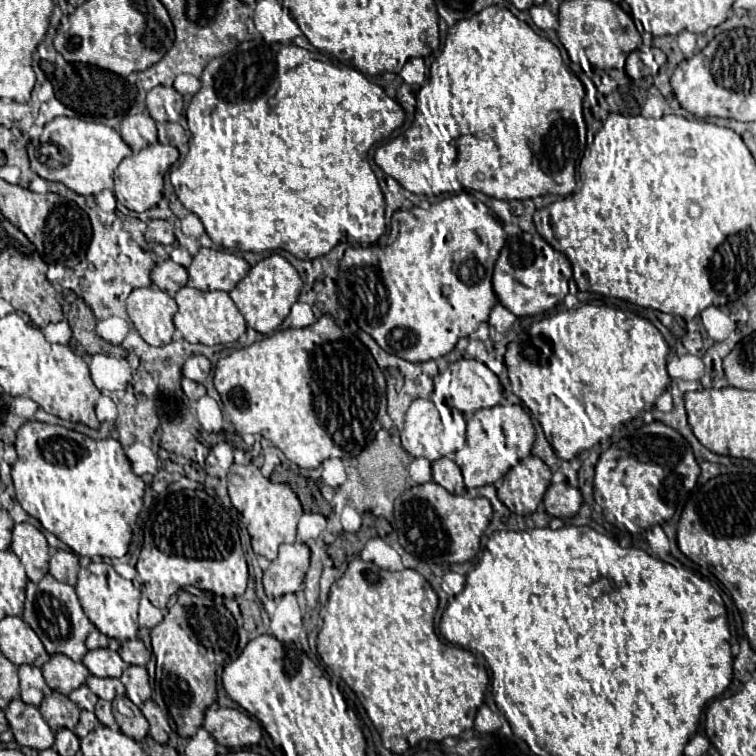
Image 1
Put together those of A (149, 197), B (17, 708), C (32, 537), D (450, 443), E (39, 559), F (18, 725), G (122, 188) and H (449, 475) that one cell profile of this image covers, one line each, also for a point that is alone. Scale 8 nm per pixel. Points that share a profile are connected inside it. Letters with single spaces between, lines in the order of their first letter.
A G
B F
C E
D
H

